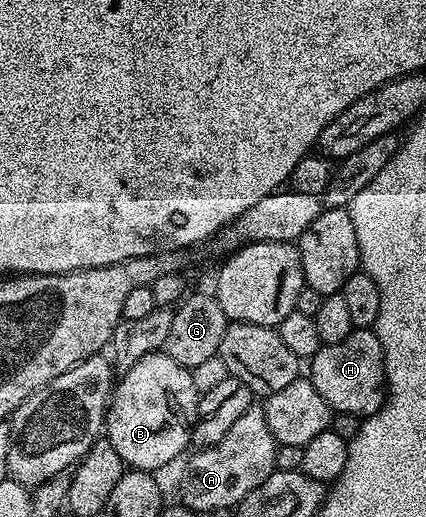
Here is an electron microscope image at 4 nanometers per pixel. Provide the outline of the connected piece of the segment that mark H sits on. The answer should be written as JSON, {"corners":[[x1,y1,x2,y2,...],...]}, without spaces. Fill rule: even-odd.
{"corners":[[355,328,338,344,321,345,320,351,310,359,307,377,318,388,318,396,326,400,335,413,354,413,361,420,378,412,386,401,384,381,384,349,378,342,375,329,357,330]]}

